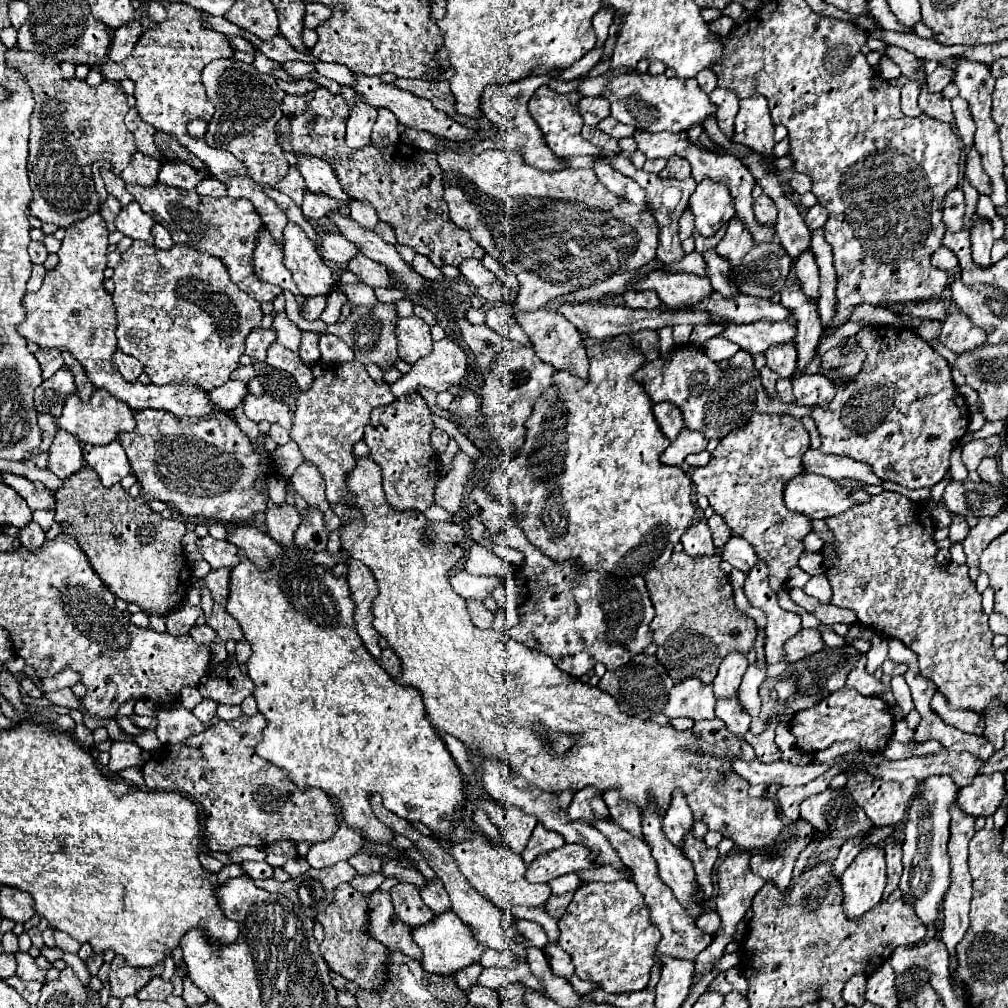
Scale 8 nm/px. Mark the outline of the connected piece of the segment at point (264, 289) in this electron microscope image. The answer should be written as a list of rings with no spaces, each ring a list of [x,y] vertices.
[[[160,181],[150,187],[128,183],[126,189],[134,195],[144,213],[148,213],[156,223],[168,229],[174,243],[192,243],[192,247],[196,247],[198,251],[220,257],[230,273],[230,279],[250,297],[260,303],[266,303],[274,301],[274,297],[280,293],[278,287],[260,281],[254,273],[252,247],[256,247],[256,231],[262,227],[262,219],[260,215],[256,215],[256,209],[252,207],[252,203],[248,203],[248,199],[204,197],[196,191],[168,187]]]

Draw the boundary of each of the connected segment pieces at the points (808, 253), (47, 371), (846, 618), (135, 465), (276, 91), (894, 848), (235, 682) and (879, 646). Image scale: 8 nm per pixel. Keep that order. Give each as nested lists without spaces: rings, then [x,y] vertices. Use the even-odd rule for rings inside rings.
[[[806,249],[798,257],[794,269],[796,269],[796,277],[800,279],[800,285],[804,287],[804,293],[810,299],[818,299],[820,297],[820,269],[818,269],[818,265],[814,261],[812,249]]]
[[[40,349],[40,351],[34,353],[34,357],[40,363],[40,369],[42,369],[42,377],[44,379],[50,379],[58,369],[64,367],[62,353],[56,351],[56,349]]]
[[[790,589],[790,597],[796,605],[812,613],[822,625],[834,625],[834,623],[856,623],[856,615],[850,609],[836,609],[832,603],[822,605],[818,599],[808,597],[802,589]]]
[[[144,409],[136,411],[136,429],[130,433],[120,433],[118,441],[122,443],[132,473],[140,481],[142,489],[158,501],[164,501],[176,507],[186,517],[208,517],[216,521],[248,521],[258,513],[266,511],[266,499],[256,491],[256,481],[264,477],[260,473],[260,457],[254,451],[250,439],[240,431],[240,427],[228,419],[224,413],[216,413],[204,419],[196,417],[176,417],[170,411]]]
[[[218,59],[204,67],[202,83],[208,97],[212,99],[216,113],[212,123],[208,123],[206,143],[216,149],[230,151],[244,167],[246,175],[264,187],[274,187],[282,181],[290,169],[280,145],[276,143],[276,123],[282,117],[280,105],[284,91],[276,85],[272,75],[258,73],[254,65],[238,63],[234,59]]]
[[[890,841],[884,849],[886,849],[886,863],[888,863],[888,883],[882,899],[886,899],[898,887],[902,875],[902,841]]]
[[[228,641],[226,645],[231,661],[226,677],[219,677],[214,669],[210,668],[201,678],[198,689],[204,698],[212,699],[218,704],[240,705],[246,697],[253,694],[255,686],[248,676],[240,671],[234,657],[234,641]]]
[[[876,635],[872,639],[872,647],[866,653],[866,657],[868,657],[868,671],[874,673],[874,669],[878,669],[886,661],[886,657],[888,657],[888,641],[886,641],[886,637]]]

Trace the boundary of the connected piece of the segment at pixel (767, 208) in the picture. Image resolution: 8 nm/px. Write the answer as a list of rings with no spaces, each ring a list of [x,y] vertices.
[[[760,195],[760,199],[754,201],[754,215],[756,215],[756,221],[762,225],[776,225],[778,209],[770,197]]]

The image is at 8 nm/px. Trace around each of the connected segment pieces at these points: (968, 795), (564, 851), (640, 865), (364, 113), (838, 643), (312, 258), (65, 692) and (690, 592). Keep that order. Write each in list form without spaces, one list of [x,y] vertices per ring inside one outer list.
[[[976,775],[976,779],[960,789],[956,805],[972,817],[988,817],[994,815],[1002,797],[1006,795],[1004,789],[1004,775]]]
[[[564,843],[560,849],[550,853],[540,853],[526,869],[526,879],[530,883],[550,883],[552,879],[590,869],[594,863],[588,861],[588,849],[582,845]]]
[[[596,817],[592,821],[592,825],[610,841],[610,845],[616,849],[618,857],[622,859],[622,863],[634,871],[634,883],[636,883],[638,891],[644,895],[644,899],[648,903],[648,909],[650,909],[650,915],[652,915],[652,921],[656,923],[656,927],[662,933],[662,941],[660,941],[660,945],[656,949],[656,959],[660,955],[672,955],[672,957],[694,961],[698,957],[698,953],[704,951],[712,943],[712,935],[708,935],[708,933],[704,933],[704,931],[700,931],[696,927],[694,919],[684,911],[680,901],[672,895],[670,887],[666,887],[660,881],[658,871],[656,871],[656,861],[650,855],[650,847],[642,839],[630,835],[620,825],[616,825],[610,817]]]
[[[358,95],[354,103],[356,105],[352,107],[352,115],[348,119],[346,143],[352,149],[364,149],[366,145],[370,145],[370,131],[376,121],[376,109],[368,107],[368,103],[364,103]]]
[[[820,625],[818,631],[820,631],[820,635],[822,635],[824,645],[830,647],[830,649],[836,649],[836,647],[844,647],[844,645],[846,645],[846,641],[844,641],[840,635],[836,635],[830,627],[822,627],[822,625]]]
[[[288,221],[284,229],[284,265],[290,269],[302,295],[328,295],[334,283],[330,267],[318,257],[312,241],[294,223]]]
[[[64,688],[55,692],[45,693],[45,697],[54,705],[82,711],[82,703],[76,698],[71,688]]]
[[[684,551],[674,553],[664,567],[658,567],[646,573],[646,587],[650,593],[652,605],[656,609],[656,617],[650,625],[654,629],[652,631],[654,643],[658,645],[656,657],[676,683],[686,677],[698,677],[704,683],[712,683],[722,659],[730,651],[744,651],[744,653],[750,651],[750,645],[756,639],[756,623],[752,617],[736,609],[730,577],[720,569],[720,555],[692,557],[692,555],[686,555]]]

